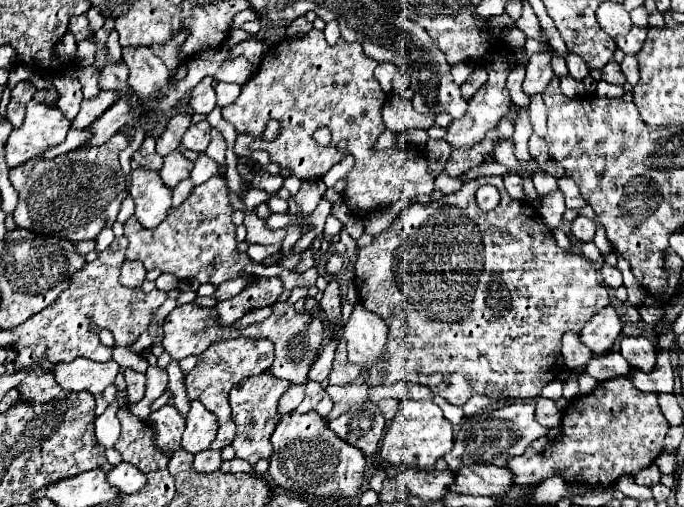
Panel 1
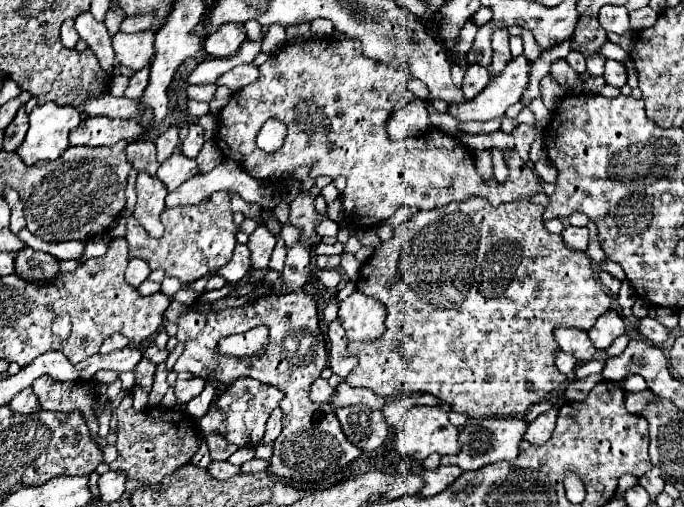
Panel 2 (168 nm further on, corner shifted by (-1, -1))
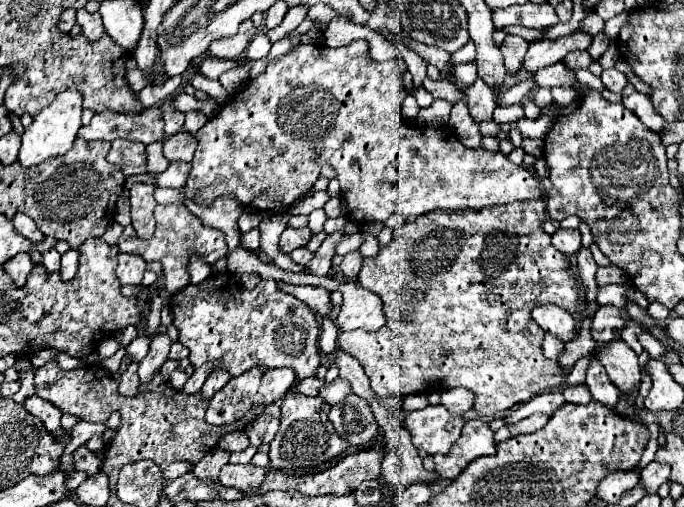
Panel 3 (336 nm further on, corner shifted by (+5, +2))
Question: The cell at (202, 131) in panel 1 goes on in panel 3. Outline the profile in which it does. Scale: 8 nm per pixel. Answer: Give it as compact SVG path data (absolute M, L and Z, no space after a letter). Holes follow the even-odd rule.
M176 133L164 141L164 157L168 161L192 161L196 151L196 139L192 133Z

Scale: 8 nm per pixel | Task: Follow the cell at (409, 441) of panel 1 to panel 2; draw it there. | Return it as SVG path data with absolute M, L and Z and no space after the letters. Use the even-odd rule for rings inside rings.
M414 406L404 422L396 426L396 442L394 442L396 452L402 456L408 456L412 460L424 462L432 452L436 454L458 454L458 428L450 424L448 414L442 408L436 406Z

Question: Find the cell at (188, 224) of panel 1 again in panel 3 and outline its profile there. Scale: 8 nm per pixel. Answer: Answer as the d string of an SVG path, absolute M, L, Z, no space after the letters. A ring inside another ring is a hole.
M172 203L172 205L156 205L154 211L156 217L156 233L150 239L138 239L132 227L126 227L120 235L118 247L122 253L132 253L132 255L140 255L146 261L158 261L162 263L164 269L164 287L170 293L176 293L180 287L186 287L190 283L190 275L188 275L188 257L186 251L188 249L196 249L196 253L206 259L210 265L216 263L216 259L224 257L228 253L226 241L224 241L224 233L212 227L206 227L196 215L192 215L182 203Z

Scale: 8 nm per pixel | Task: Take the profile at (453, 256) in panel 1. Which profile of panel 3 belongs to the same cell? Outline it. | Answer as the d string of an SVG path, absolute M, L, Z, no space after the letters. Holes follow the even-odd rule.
M536 199L532 203L516 203L514 205L504 205L504 207L492 207L492 209L484 209L484 211L464 211L464 215L444 215L444 211L438 211L436 215L422 215L420 219L416 219L414 223L408 223L404 227L400 227L396 231L396 237L392 241L392 245L382 247L376 259L366 259L364 267L360 271L358 283L366 289L370 289L372 293L376 293L382 303L384 303L384 315L386 315L386 323L384 327L380 327L376 333L368 333L368 331L342 331L338 337L338 345L340 349L348 351L352 357L356 357L366 373L366 377L372 383L372 389L376 391L376 395L380 397L388 397L388 395L400 395L404 393L428 393L428 391L444 391L444 389L452 389L452 387L466 387L470 391L476 393L476 403L474 409L480 415L488 415L488 417L500 417L504 415L508 409L512 409L514 405L518 405L520 401L530 401L534 395L540 395L544 391L548 391L550 387L560 385L560 381L564 379L560 375L560 369L554 361L546 359L542 353L542 339L544 339L544 331L532 321L530 313L536 305L546 305L546 303L556 303L564 309L576 309L578 303L578 287L576 287L576 279L574 279L574 269L570 265L570 261L556 251L556 247L552 247L550 243L550 235L542 229L540 223L544 223L548 219L546 213L546 205L544 199ZM404 291L420 291L424 295L424 303L420 303L420 307L416 307L414 311L408 311L408 305L402 299ZM410 315L410 319L406 321L404 317Z

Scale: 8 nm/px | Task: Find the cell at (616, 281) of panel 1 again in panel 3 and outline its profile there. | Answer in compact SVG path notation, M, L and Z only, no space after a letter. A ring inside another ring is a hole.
M598 267L598 275L596 281L600 287L610 285L610 283L626 283L624 279L624 271L618 267Z

